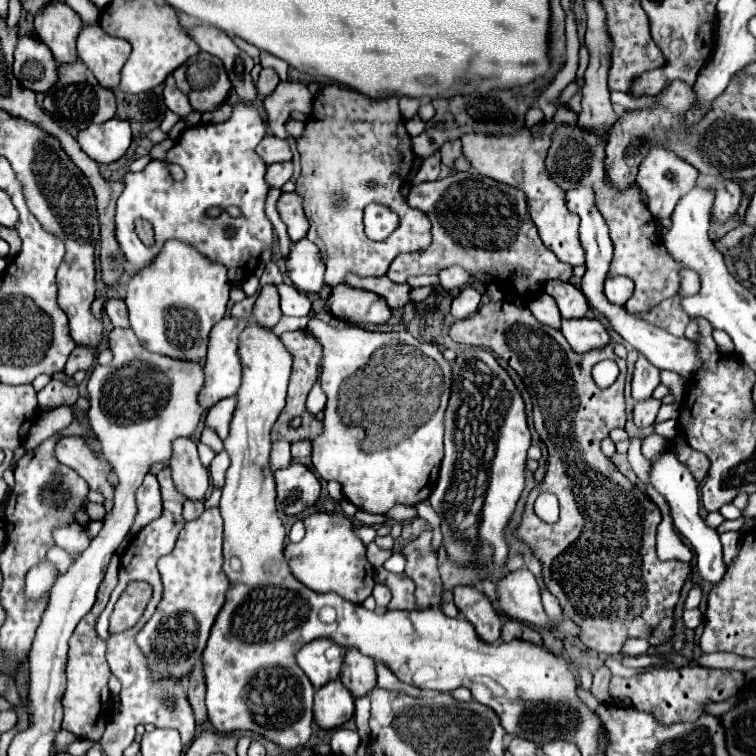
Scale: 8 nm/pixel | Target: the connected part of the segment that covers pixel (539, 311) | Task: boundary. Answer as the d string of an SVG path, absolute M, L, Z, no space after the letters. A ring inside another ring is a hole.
M538 292L536 296L530 298L528 308L532 310L532 314L536 316L538 322L550 326L550 328L558 328L560 326L560 312L556 310L556 302L552 302L552 298L544 292Z

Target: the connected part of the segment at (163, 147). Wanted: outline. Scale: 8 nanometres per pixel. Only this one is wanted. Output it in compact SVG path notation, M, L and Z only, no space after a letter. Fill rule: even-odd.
M166 138L164 142L156 144L156 146L150 150L150 156L152 156L152 158L158 158L158 160L164 160L166 152L168 152L172 146L174 146L174 140L172 140L172 138Z

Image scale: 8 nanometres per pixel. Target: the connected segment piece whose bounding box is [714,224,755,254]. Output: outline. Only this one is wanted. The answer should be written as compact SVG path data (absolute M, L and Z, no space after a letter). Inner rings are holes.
M742 224L728 232L719 240L714 241L714 245L722 254L725 254L728 249L737 246L744 237L749 237L749 235L754 233L755 231L752 227Z

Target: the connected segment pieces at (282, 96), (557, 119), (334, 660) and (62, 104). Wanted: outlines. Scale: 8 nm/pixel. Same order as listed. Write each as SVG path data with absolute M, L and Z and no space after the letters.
M280 82L278 88L268 98L264 98L264 108L268 112L268 128L272 130L272 134L288 138L288 132L284 128L288 116L294 110L310 116L312 94L302 82Z
M560 106L556 110L554 118L546 122L540 136L534 136L530 128L522 128L522 130L514 132L512 136L486 136L486 134L462 136L462 152L482 176L494 178L496 182L508 184L526 194L528 212L530 212L532 222L538 228L540 240L558 256L560 262L566 262L570 266L584 264L584 250L578 240L580 218L578 218L578 214L568 210L566 200L564 200L564 190L560 190L560 186L556 186L556 182L548 174L548 170L544 166L544 158L548 154L548 146L552 142L554 130L556 130L554 126L556 124L574 126L576 122L578 122L578 116L570 108Z
M316 638L296 652L296 664L304 670L314 688L336 680L342 660L342 646L330 638Z
M80 60L70 64L58 64L58 80L48 92L44 92L42 106L44 112L72 136L76 136L76 132L80 130L86 130L90 124L104 124L116 114L116 100L112 90L102 88L88 70L88 66L84 66Z

